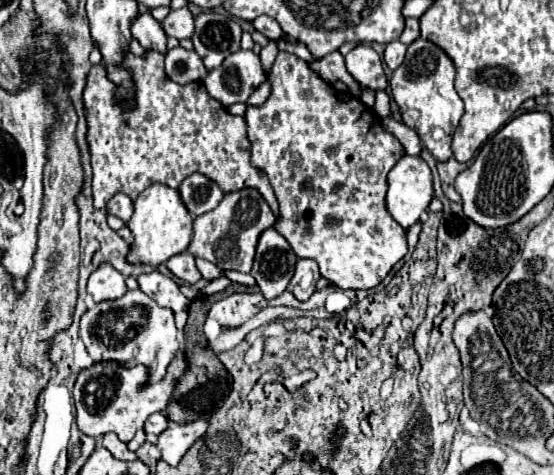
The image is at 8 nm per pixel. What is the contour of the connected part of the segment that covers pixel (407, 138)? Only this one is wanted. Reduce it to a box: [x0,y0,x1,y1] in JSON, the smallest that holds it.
[382,117,420,155]

